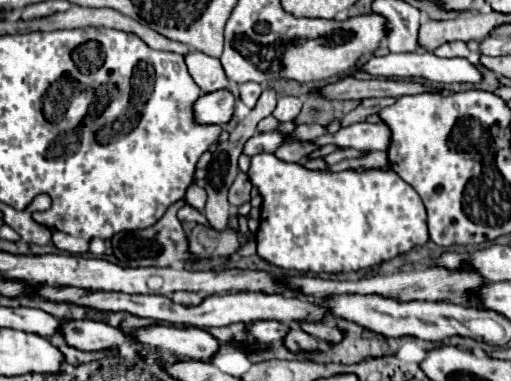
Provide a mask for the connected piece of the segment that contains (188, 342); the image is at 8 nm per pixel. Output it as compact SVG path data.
M149 326L139 328L133 336L147 346L173 352L183 358L209 360L219 350L219 340L203 328L175 328L175 326Z

